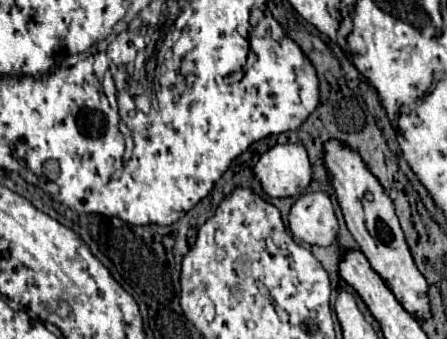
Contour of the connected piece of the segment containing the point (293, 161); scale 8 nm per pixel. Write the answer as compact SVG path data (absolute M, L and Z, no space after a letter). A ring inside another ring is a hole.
M297 144L273 146L253 168L263 192L271 198L297 198L311 182L311 164L307 150Z

